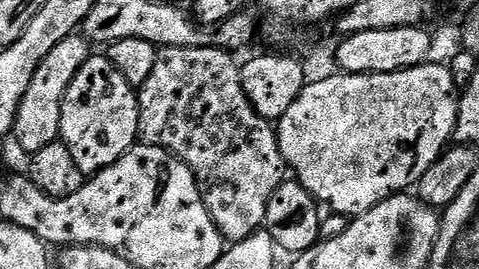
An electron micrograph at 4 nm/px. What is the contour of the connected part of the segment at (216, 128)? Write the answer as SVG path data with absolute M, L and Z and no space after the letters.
M164 47L160 50L159 56L157 57L157 65L153 65L153 73L149 73L149 81L145 81L143 87L138 88L137 94L139 97L139 139L150 145L150 147L166 147L171 154L176 155L181 162L185 165L189 165L189 169L193 173L193 177L197 181L199 186L199 192L201 197L205 201L205 209L209 209L209 217L213 217L213 225L217 225L217 229L221 234L223 234L224 240L228 244L240 243L245 241L245 237L254 235L256 231L263 227L263 222L265 221L265 209L269 209L269 197L273 197L273 193L277 193L277 189L285 181L285 164L283 158L281 157L281 149L279 148L279 137L276 128L273 126L272 120L263 119L260 115L253 109L253 105L249 101L249 97L245 97L245 89L241 85L241 67L237 62L235 64L236 56L232 52L224 51L221 47Z

